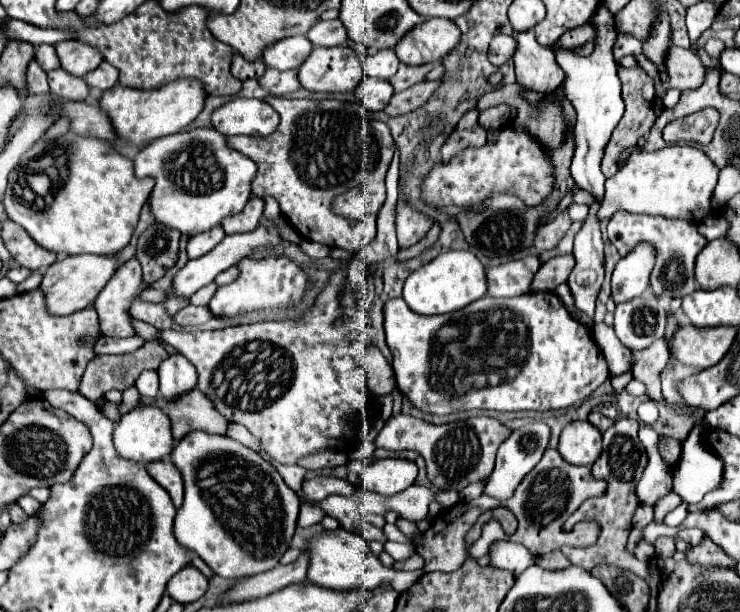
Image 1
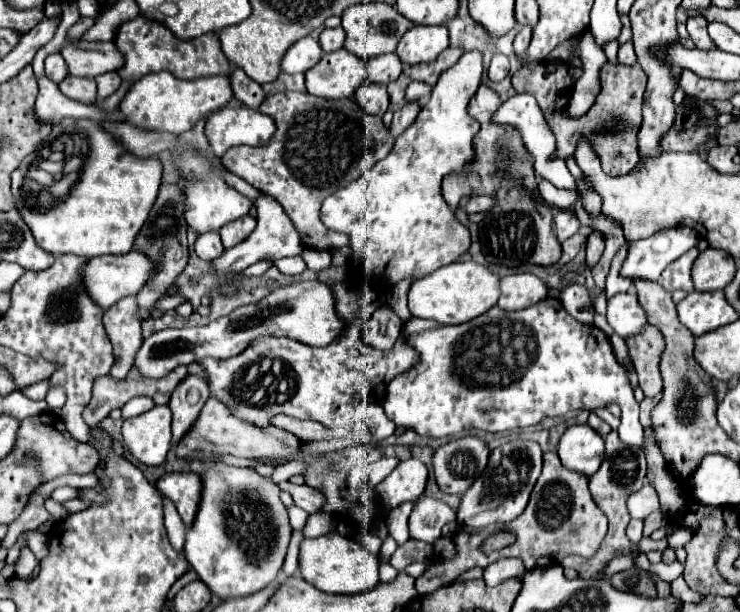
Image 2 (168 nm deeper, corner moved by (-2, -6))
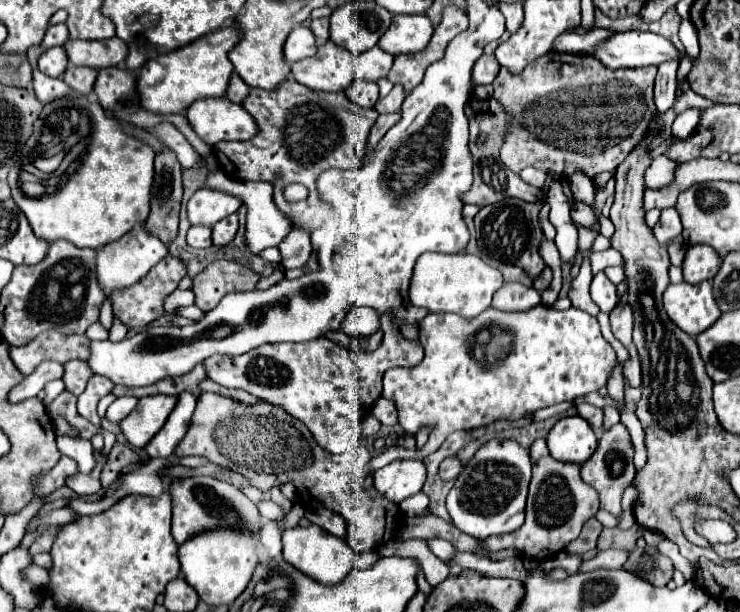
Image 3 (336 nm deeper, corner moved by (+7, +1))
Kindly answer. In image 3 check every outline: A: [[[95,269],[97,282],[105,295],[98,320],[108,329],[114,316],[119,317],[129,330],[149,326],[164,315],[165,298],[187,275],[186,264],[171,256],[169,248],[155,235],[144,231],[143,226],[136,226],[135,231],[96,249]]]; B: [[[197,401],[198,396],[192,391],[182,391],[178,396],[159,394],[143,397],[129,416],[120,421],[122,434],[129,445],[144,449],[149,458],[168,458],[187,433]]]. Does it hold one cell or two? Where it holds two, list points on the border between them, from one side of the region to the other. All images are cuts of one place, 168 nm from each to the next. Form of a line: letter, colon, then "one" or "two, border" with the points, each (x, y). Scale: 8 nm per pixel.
A: two, border (168, 254), (130, 286), (115, 290), (111, 294), (114, 315)
B: two, border (177, 396), (176, 402), (164, 420), (163, 425), (144, 448)

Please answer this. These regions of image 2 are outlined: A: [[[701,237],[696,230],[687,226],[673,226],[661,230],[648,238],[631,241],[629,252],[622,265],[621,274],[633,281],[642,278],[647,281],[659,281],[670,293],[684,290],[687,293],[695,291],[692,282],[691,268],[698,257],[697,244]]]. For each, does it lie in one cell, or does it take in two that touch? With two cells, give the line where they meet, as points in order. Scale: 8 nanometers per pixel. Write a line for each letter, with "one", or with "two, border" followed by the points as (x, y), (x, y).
A: two, border (696, 247), (691, 247), (674, 259), (662, 271), (659, 280)

